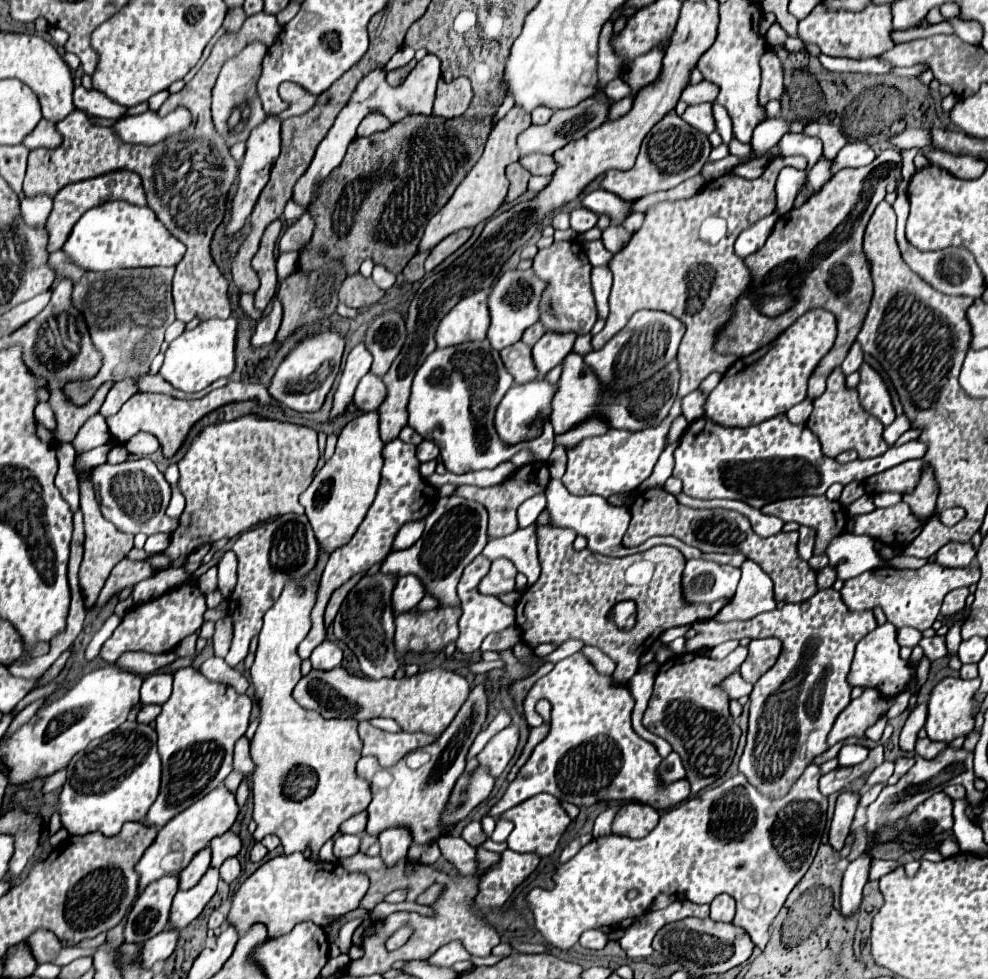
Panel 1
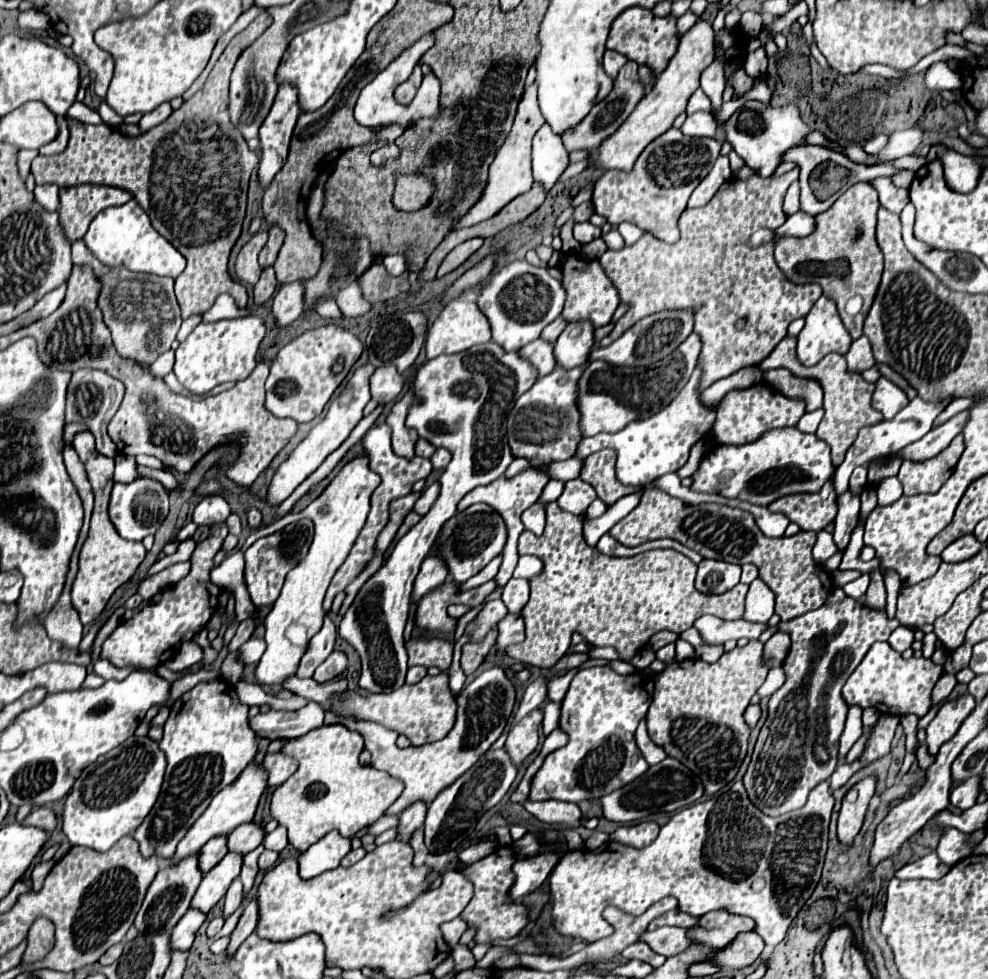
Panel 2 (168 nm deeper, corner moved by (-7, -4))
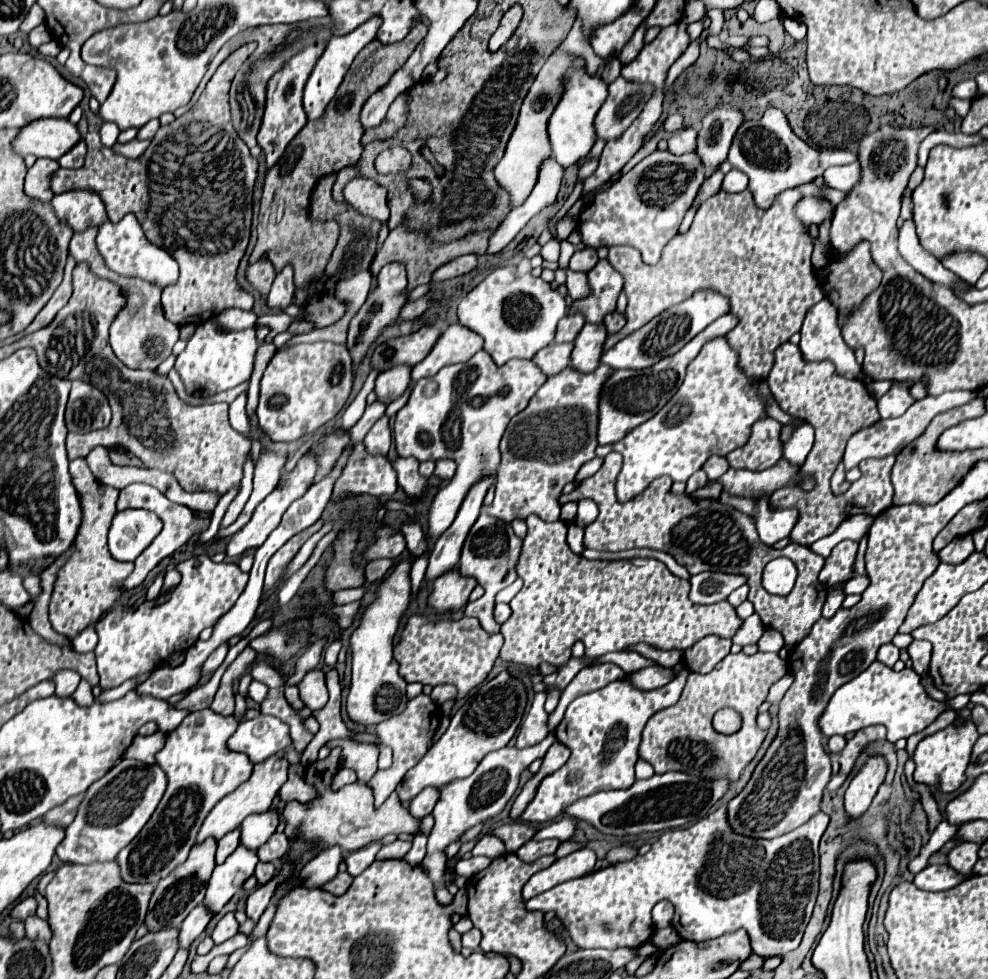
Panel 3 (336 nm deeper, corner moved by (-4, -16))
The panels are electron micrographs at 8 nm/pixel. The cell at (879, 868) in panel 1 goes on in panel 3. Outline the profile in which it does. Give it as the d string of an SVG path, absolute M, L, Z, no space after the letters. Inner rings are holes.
M942 864L942 866L926 866L924 870L920 870L914 876L914 884L920 890L950 890L956 884L960 884L962 880L966 880L966 876L958 874L954 868Z

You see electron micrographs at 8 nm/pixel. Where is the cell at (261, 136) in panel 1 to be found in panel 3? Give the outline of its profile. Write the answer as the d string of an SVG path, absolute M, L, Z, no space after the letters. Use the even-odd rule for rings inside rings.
M312 44L306 46L300 54L296 54L270 82L268 82L268 92L266 92L266 112L262 118L262 128L258 132L258 146L264 152L266 158L266 166L272 168L280 156L284 154L286 146L290 144L290 140L304 128L304 124L308 122L306 112L302 108L302 90L304 90L304 82L308 78L308 74L312 72L318 56L322 54L324 44Z

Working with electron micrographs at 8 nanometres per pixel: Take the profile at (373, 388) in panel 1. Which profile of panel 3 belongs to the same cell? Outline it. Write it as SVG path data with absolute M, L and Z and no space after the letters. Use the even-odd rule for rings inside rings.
M394 366L390 370L384 370L376 378L374 392L380 402L390 404L392 400L400 398L410 384L410 368L408 366Z

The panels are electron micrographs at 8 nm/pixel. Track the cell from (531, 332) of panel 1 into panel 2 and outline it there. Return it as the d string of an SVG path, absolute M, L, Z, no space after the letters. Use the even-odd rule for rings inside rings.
M559 316L557 320L553 320L553 322L543 330L541 338L547 340L547 342L555 342L555 340L559 338L559 334L565 330L565 326L567 326L567 320L565 320L563 316Z

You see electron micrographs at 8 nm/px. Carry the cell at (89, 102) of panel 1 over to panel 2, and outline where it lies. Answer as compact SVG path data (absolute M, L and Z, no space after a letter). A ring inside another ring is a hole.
M75 102L75 104L67 110L65 118L75 120L75 122L79 122L79 124L101 124L99 114L97 114L95 110L91 110L91 108L87 108L83 102Z

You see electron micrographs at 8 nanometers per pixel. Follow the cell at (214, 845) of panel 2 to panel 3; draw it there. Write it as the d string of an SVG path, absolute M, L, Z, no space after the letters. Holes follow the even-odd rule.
M232 830L232 832L228 832L228 836L224 836L224 838L218 840L218 848L216 848L216 864L222 864L222 862L230 856L230 852L236 850L238 840L240 840L240 830Z

